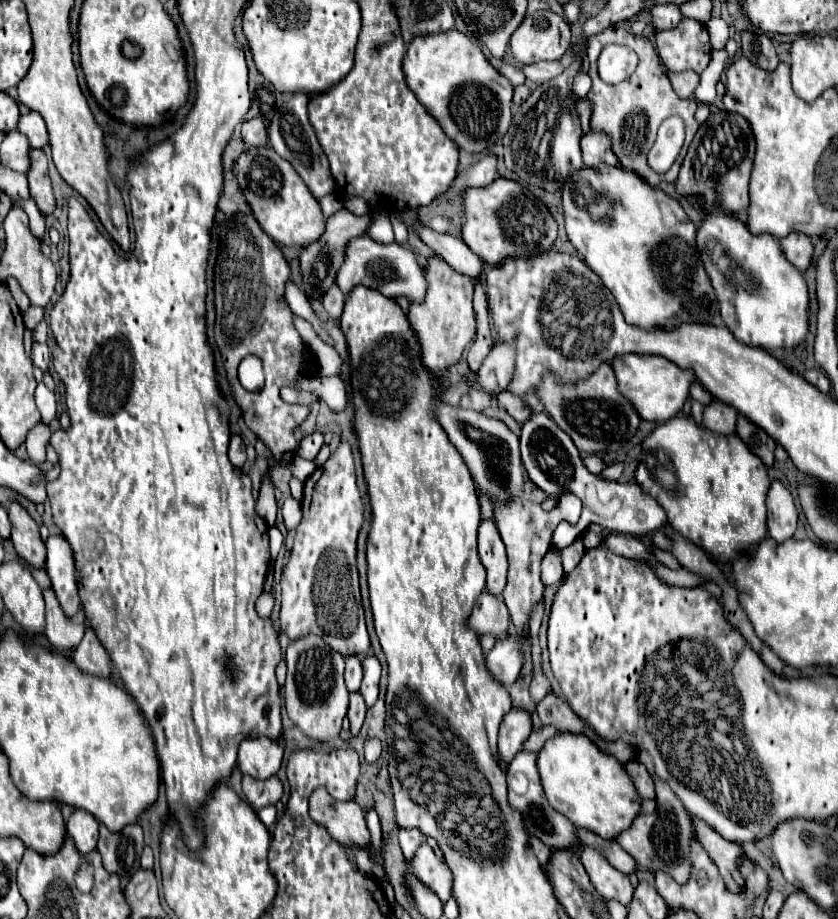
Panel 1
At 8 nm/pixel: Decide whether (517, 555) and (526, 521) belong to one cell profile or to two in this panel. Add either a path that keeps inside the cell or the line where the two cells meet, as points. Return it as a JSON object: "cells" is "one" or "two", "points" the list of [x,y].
{"cells":"one","points":[[517,537]]}

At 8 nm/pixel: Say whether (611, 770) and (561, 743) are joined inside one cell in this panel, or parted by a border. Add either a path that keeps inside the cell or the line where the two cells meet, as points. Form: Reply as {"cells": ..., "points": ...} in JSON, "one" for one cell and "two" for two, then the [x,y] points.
{"cells":"one","points":[[597,757]]}

